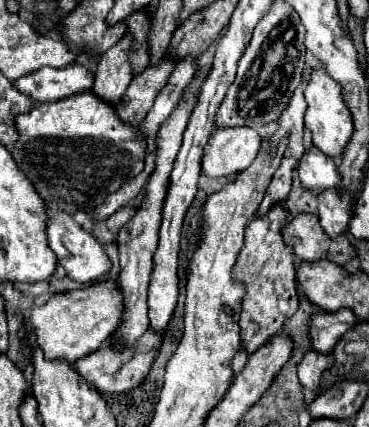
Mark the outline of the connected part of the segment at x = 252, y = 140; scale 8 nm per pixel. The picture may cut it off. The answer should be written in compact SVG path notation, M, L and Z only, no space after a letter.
M225 127L211 135L203 153L203 173L227 177L247 169L261 149L261 137L251 127Z

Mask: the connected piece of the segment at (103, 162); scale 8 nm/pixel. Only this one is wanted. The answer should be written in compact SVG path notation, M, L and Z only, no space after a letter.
M89 91L63 97L55 103L35 103L31 111L15 115L15 129L19 139L11 147L11 155L17 167L33 183L45 205L71 215L77 211L89 211L95 207L95 203L103 203L103 199L109 193L115 193L127 177L139 175L143 169L145 135L131 125L125 125L117 113L113 113L113 105L101 101Z

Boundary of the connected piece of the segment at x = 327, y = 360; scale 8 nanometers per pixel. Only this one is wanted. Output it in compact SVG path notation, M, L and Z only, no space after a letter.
M313 349L307 351L301 359L301 363L297 365L299 383L311 393L319 393L321 391L321 387L319 387L321 375L327 367L331 367L331 363L333 363L331 355L323 355L323 353L317 353Z

